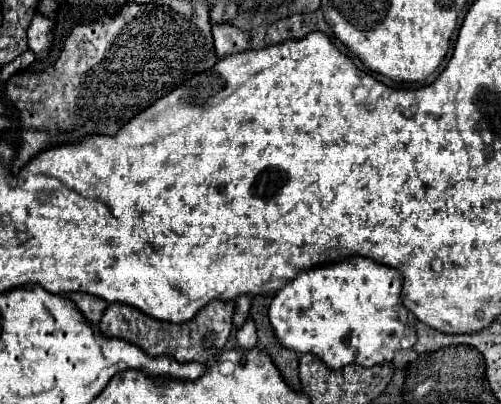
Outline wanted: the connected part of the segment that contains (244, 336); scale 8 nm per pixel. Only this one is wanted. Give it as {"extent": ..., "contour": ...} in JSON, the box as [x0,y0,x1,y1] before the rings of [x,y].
{"extent":[237,319,257,351],"contour":[[[247,319],[241,329],[237,329],[237,345],[241,351],[249,351],[257,345],[257,333],[251,319]]]}

